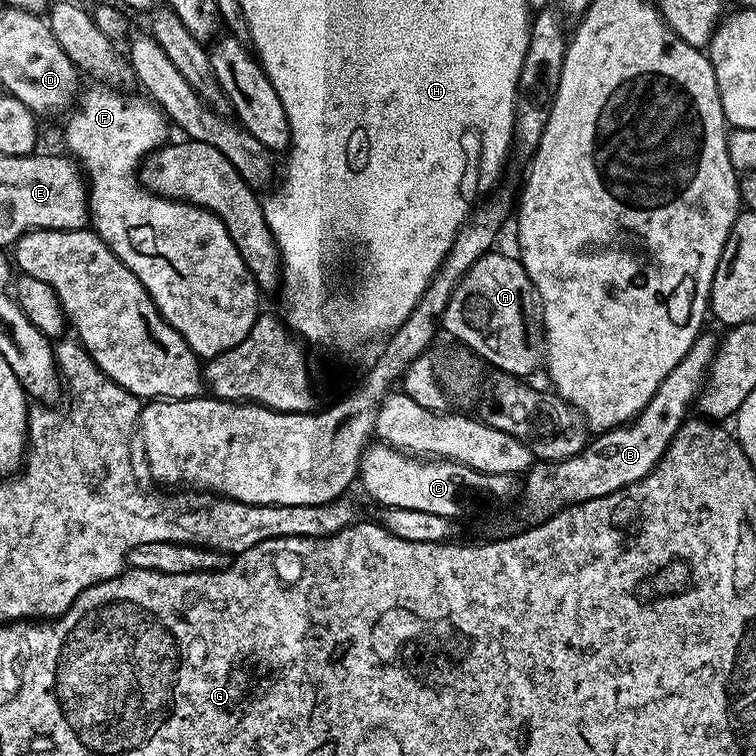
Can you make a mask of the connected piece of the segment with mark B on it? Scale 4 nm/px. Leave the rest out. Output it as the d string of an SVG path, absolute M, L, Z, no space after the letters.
M701 331L682 362L678 362L678 366L674 366L674 370L662 378L662 386L658 386L654 398L650 398L647 406L633 420L621 424L619 428L601 431L597 435L600 437L597 440L595 437L574 458L533 463L522 480L522 501L525 510L533 516L533 521L546 520L570 504L581 504L614 494L614 490L636 484L646 478L646 474L653 472L656 463L666 454L674 434L678 434L685 420L689 419L688 407L691 404L693 407L708 378L708 370L718 351L718 336L708 331Z

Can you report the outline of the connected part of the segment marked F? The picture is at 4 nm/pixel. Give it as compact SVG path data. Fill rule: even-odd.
M92 82L89 85L89 88L87 85L79 93L78 103L67 113L69 116L64 124L64 144L68 147L65 148L67 155L80 165L90 189L91 227L129 270L138 276L162 318L186 340L194 354L199 358L211 358L238 346L255 324L262 292L246 262L242 262L242 254L238 254L238 246L234 246L224 223L205 208L197 208L182 200L168 200L155 192L149 192L135 175L128 176L122 165L111 164L92 153L95 144L100 148L107 144L120 148L125 144L128 147L129 162L133 166L139 166L148 153L163 148L169 139L168 117L147 95L123 96L120 93L123 91L107 84Z

